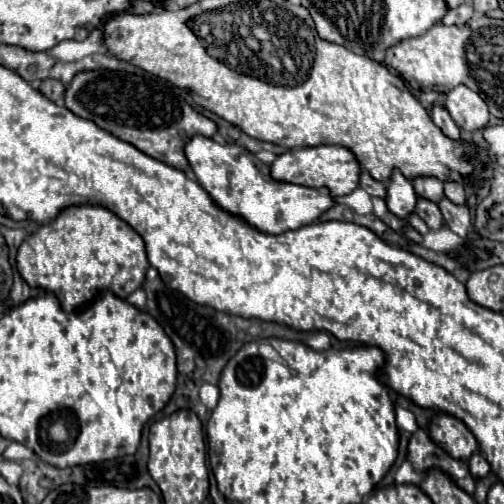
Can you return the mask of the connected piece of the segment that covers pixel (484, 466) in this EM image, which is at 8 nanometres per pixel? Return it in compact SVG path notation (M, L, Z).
M476 452L470 460L468 460L468 466L470 466L470 472L476 480L484 478L488 472L490 472L490 464L480 456L480 452Z

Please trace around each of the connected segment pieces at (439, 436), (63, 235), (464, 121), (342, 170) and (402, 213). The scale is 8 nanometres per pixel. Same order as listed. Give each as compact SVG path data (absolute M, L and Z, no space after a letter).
M438 414L432 418L430 438L456 460L468 460L478 450L474 434L464 426L464 422L450 414Z
M80 204L64 208L52 222L30 234L18 248L16 266L30 288L52 292L62 308L70 312L72 308L90 302L94 294L104 288L114 288L118 298L126 298L142 286L150 264L144 240L130 224L108 208Z
M456 86L454 90L450 90L446 94L446 102L444 102L446 110L450 112L452 120L468 132L474 130L482 130L488 126L490 120L490 112L486 102L472 92L468 86Z
M314 146L314 148L288 150L288 152L280 154L270 166L270 174L274 180L302 184L302 186L310 186L310 188L326 186L330 190L332 198L346 196L354 188L358 188L360 172L362 172L362 166L356 160L354 152L344 146Z
M392 174L392 182L386 184L388 196L386 196L386 206L392 214L396 214L400 220L408 220L408 216L414 212L418 196L412 188L412 182L404 178L402 174Z

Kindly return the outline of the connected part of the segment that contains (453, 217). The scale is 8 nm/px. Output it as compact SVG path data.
M448 198L440 200L440 210L444 216L446 226L450 226L450 230L454 234L458 234L466 244L468 244L468 230L470 230L470 210L466 206L456 206L452 204Z

